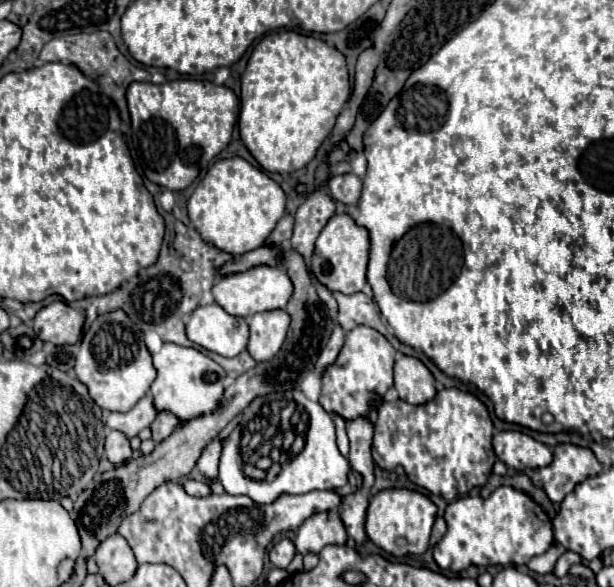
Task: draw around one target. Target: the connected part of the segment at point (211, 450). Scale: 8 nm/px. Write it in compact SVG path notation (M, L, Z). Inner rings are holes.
M211 439L201 457L197 459L197 469L207 477L207 479L215 479L217 477L217 467L219 467L219 457L221 457L221 449L223 449L223 441L221 439Z

